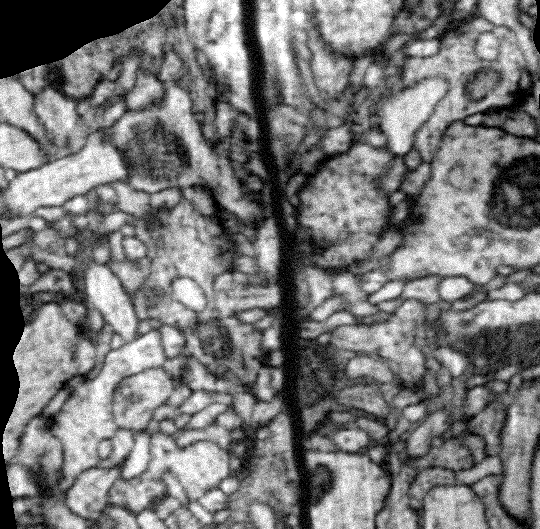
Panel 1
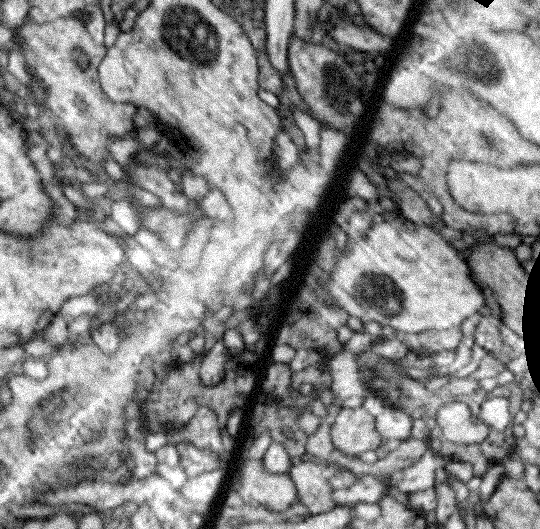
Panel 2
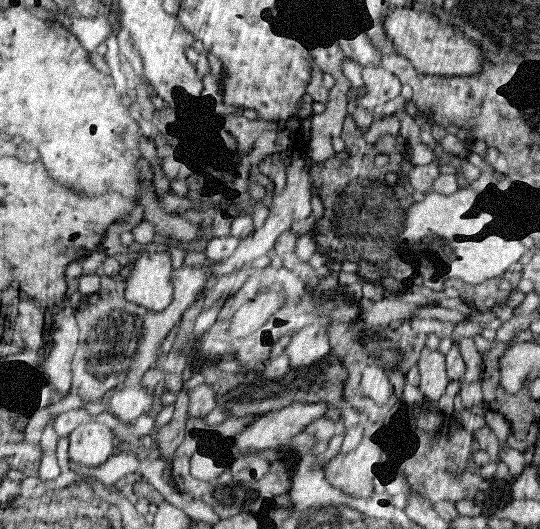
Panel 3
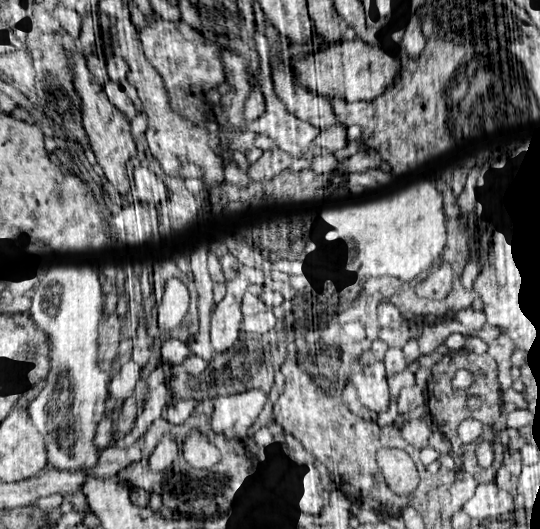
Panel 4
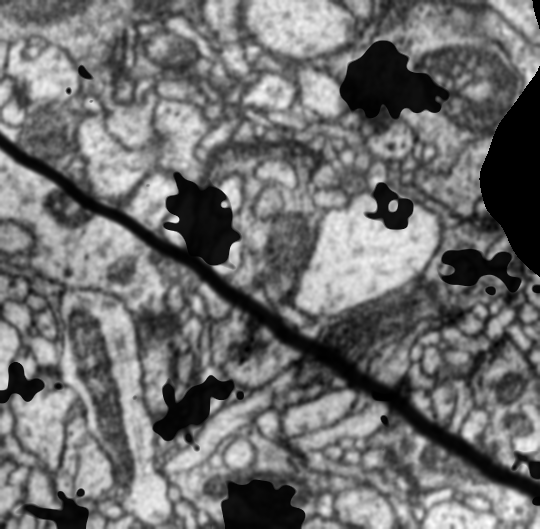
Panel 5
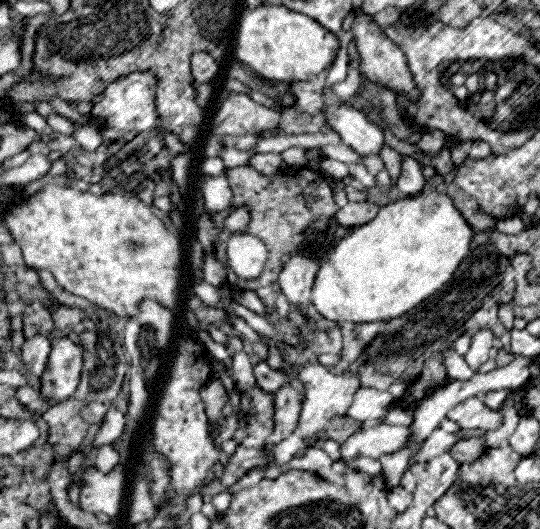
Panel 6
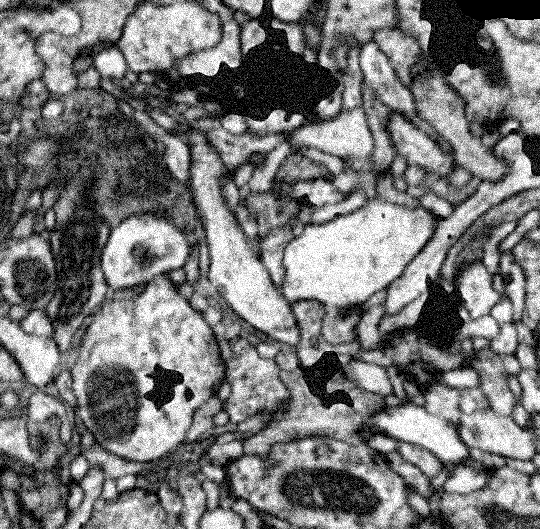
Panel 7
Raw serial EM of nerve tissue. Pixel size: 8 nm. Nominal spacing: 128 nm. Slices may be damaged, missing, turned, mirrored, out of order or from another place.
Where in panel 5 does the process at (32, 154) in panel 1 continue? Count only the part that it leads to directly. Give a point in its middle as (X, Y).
(85, 473)

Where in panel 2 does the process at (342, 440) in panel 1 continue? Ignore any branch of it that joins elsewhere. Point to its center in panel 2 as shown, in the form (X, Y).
(357, 227)

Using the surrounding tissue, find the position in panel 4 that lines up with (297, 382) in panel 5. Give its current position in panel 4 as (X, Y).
(245, 367)

